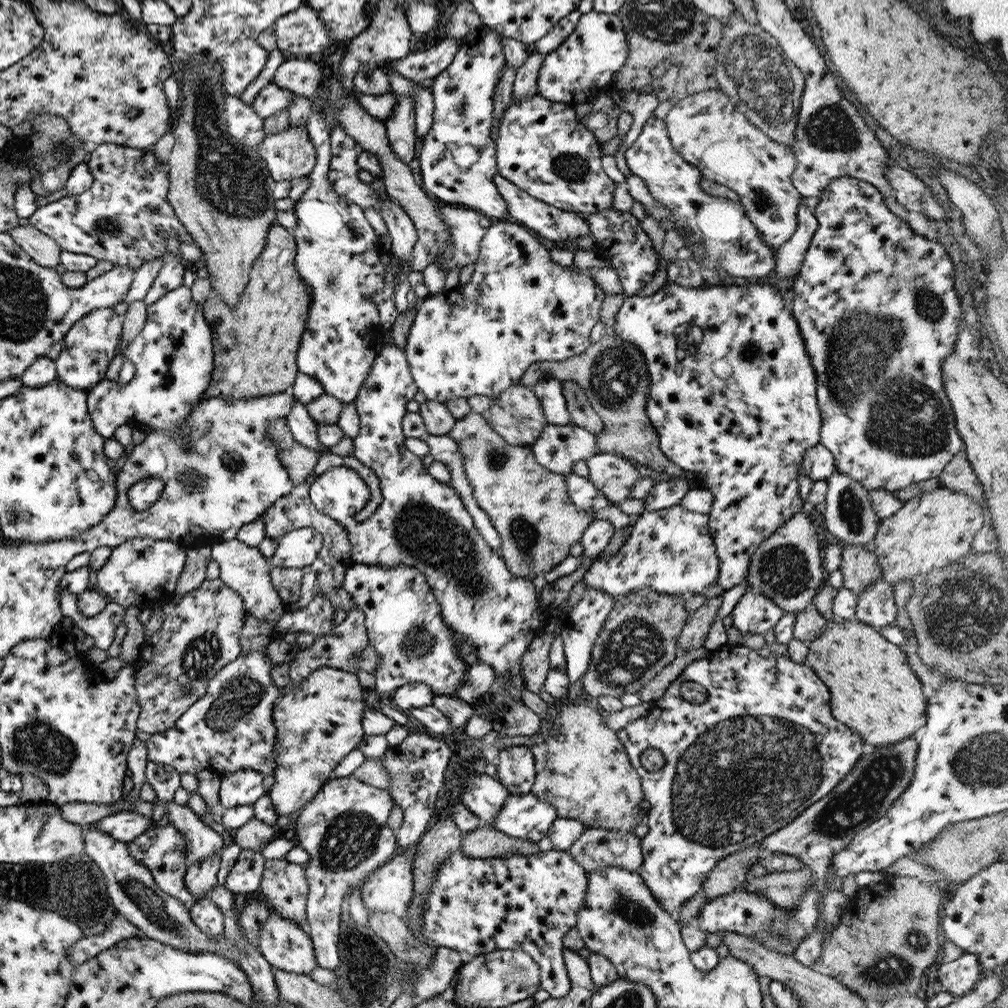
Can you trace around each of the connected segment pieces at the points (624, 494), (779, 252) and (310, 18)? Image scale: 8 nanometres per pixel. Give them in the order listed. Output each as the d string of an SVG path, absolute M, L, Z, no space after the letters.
M611 452L591 455L586 466L589 482L614 505L628 498L631 485L645 475L631 461Z
M797 205L795 211L795 218L797 218L797 227L791 236L775 248L775 266L773 271L777 278L787 278L789 276L795 278L799 273L803 255L807 252L809 241L817 228L816 218L813 216L813 211L807 205Z
M307 2L279 17L271 27L277 37L276 50L288 57L298 54L317 55L323 49L335 48L323 29L322 21L307 6Z

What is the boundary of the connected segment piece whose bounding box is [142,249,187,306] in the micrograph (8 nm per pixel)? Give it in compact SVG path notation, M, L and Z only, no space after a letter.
M165 249L161 268L157 271L157 276L153 279L153 283L151 283L142 301L145 303L145 306L153 304L155 300L161 299L161 296L176 290L175 288L181 287L183 272L185 272L186 268L181 263L181 259Z

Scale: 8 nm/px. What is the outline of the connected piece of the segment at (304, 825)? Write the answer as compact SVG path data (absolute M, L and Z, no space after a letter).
M352 776L329 779L315 793L297 814L294 821L296 845L307 852L309 860L304 867L305 880L308 886L305 903L305 919L298 927L305 930L313 946L317 967L333 971L337 968L337 935L339 935L339 911L341 900L347 888L359 887L363 879L373 873L377 867L385 864L389 857L399 851L394 830L387 827L387 817L393 806L389 792L354 780Z

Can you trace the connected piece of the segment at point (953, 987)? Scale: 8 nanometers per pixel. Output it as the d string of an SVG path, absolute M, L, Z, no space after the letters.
M963 953L959 958L951 962L941 963L941 965L938 966L938 980L941 984L942 991L949 992L955 998L969 993L982 975L979 961L977 961L977 957L973 954Z

